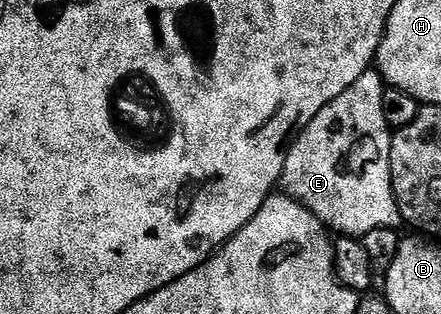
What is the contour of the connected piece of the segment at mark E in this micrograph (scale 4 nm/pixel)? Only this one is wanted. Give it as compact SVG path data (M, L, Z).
M370 69L346 89L306 129L288 148L286 165L280 178L283 194L301 203L314 217L321 219L329 232L340 237L362 237L373 229L399 228L402 220L396 204L396 194L392 188L390 173L390 145L393 132L386 125L386 116L382 114L382 97L386 84L379 70Z

